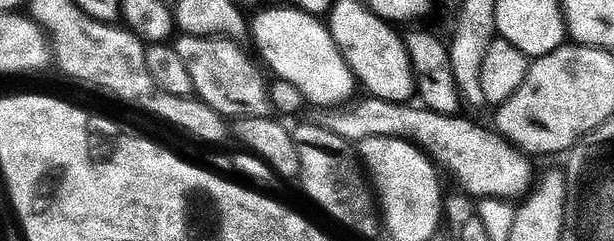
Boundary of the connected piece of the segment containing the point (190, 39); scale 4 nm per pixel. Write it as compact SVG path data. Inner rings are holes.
M180 35L173 44L182 64L193 77L195 96L217 110L217 114L225 118L271 116L271 93L268 81L263 81L264 69L254 59L251 61L237 45L239 44L234 39L186 35Z

